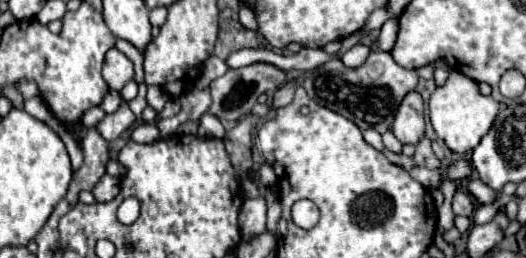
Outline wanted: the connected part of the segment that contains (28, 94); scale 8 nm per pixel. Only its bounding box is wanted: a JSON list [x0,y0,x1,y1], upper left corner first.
[17,80,39,99]

